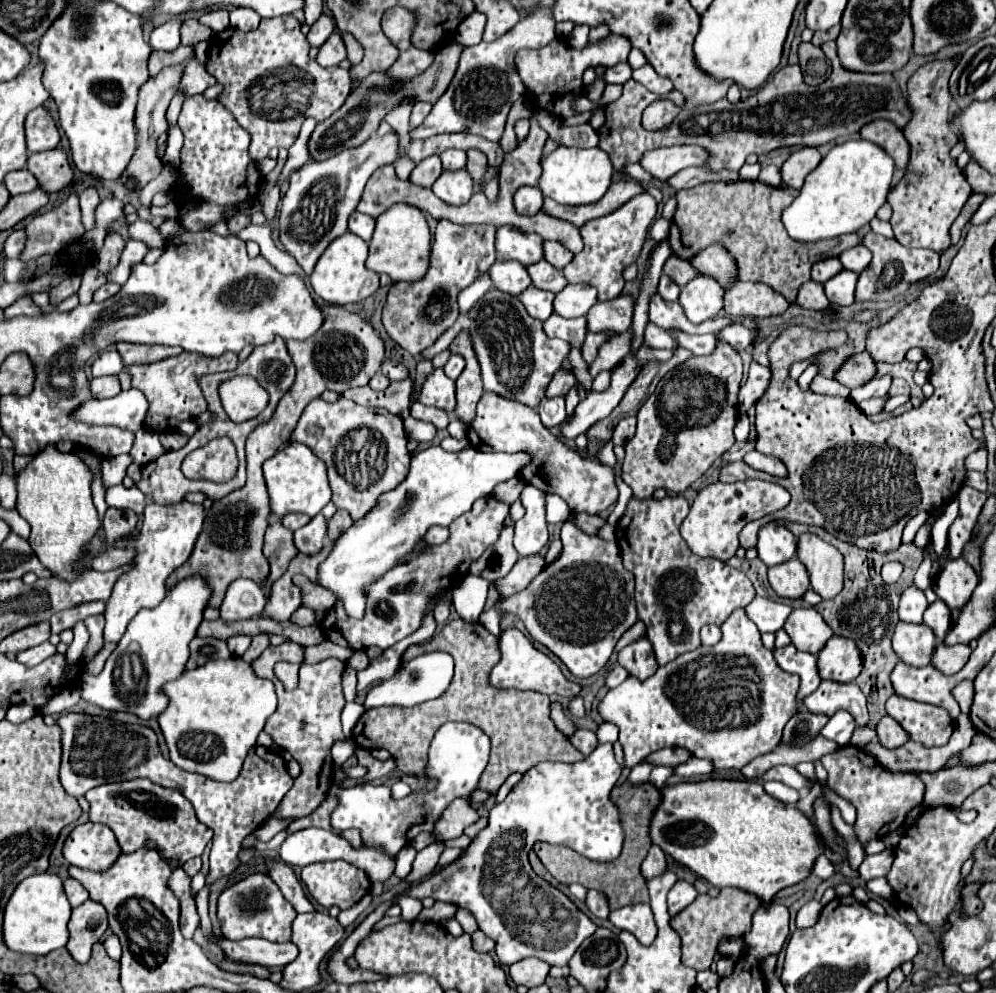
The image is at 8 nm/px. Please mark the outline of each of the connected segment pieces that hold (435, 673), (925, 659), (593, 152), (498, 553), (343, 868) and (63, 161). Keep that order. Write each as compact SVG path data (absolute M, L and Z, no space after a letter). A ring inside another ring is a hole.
M440 651L422 653L422 655L414 657L412 661L400 665L390 679L380 681L378 685L374 685L370 689L366 701L364 701L364 707L366 709L382 707L382 705L414 707L414 705L438 699L448 689L448 685L452 681L452 675L454 675L454 659L452 659L450 653L440 653Z
M898 623L892 635L892 649L912 667L924 667L930 663L932 649L934 649L934 635L926 625L912 625L912 623Z
M558 147L544 155L540 161L542 175L538 187L544 197L552 197L562 205L588 205L602 199L612 183L612 161L602 149L580 149L580 147Z
M504 527L500 533L500 539L494 545L490 545L482 553L482 557L470 565L468 573L484 577L486 581L496 581L508 575L520 557L512 545L512 533L514 533L512 527Z
M346 861L306 865L300 873L300 879L306 883L310 895L326 909L332 905L350 909L372 887L368 875Z
M60 147L32 153L28 157L28 171L36 177L38 187L46 193L56 193L72 183L72 167L68 163L68 155Z

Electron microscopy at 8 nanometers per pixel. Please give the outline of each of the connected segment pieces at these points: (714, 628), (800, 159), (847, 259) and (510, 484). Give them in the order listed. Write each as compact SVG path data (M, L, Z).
M706 625L700 633L702 645L716 645L720 641L720 637L722 637L722 633L720 633L718 625Z
M802 147L794 151L782 165L782 181L792 189L802 189L806 175L818 167L820 153L814 147Z
M858 245L858 247L852 247L852 249L844 251L838 259L842 261L844 269L850 269L854 273L862 273L868 267L868 263L870 263L872 253L864 245Z
M516 476L506 483L496 485L496 489L492 491L492 497L498 497L498 501L504 501L506 505L514 503L514 497L520 495L520 489L524 489L527 483L524 483L519 476Z

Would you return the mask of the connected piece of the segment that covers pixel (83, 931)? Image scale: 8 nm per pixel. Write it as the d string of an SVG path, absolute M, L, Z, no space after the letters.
M84 901L80 907L72 909L72 917L68 923L70 939L68 939L68 953L78 961L84 963L90 957L90 949L96 941L102 939L104 931L108 929L106 909L96 901Z

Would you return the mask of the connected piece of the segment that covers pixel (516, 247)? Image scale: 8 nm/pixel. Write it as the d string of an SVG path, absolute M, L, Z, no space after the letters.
M500 227L496 233L496 259L518 261L528 267L542 259L542 237L512 227Z

